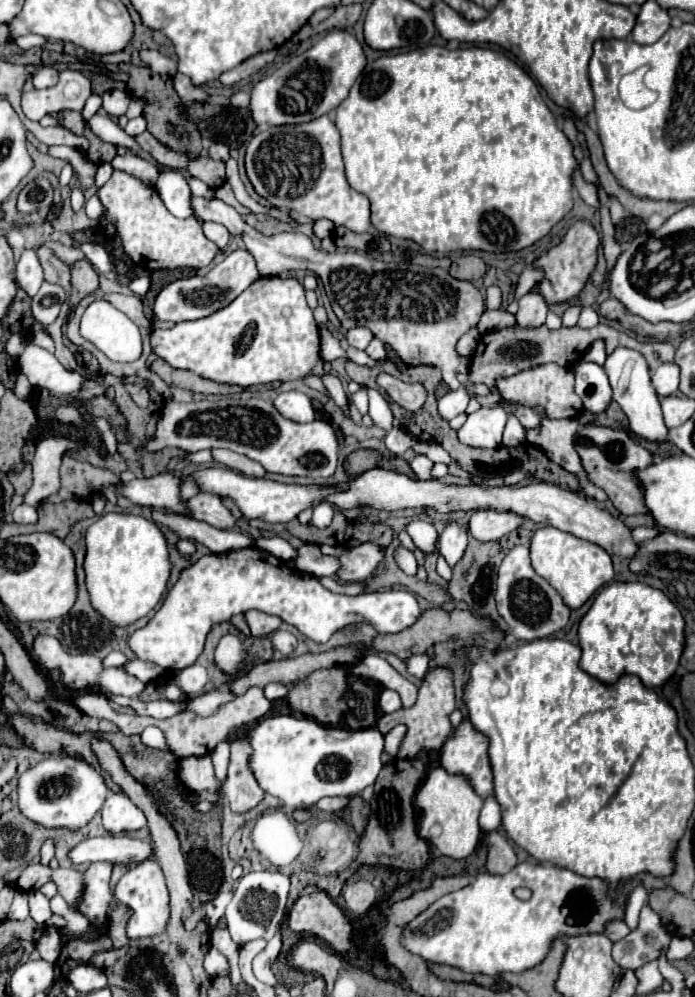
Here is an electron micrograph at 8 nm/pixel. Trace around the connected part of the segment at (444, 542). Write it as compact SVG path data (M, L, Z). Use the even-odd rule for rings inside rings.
M448 523L438 537L438 549L446 557L448 565L456 565L466 549L468 533L458 523Z

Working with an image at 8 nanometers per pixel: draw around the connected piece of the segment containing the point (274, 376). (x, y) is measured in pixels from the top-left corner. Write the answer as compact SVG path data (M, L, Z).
M262 277L242 295L238 295L228 307L210 317L178 323L172 329L154 329L152 351L176 369L188 369L218 383L250 387L274 381L294 381L308 375L320 361L320 333L312 317L312 309L306 303L304 287L296 279Z

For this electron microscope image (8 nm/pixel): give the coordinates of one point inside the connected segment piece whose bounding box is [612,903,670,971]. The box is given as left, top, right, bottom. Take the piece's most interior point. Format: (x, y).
(645, 943)

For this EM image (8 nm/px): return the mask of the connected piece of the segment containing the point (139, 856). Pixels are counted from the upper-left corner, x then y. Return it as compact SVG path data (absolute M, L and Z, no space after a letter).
M106 835L84 839L68 851L72 865L106 861L112 867L130 865L138 867L140 863L154 857L154 843L150 839L132 839L128 835Z

